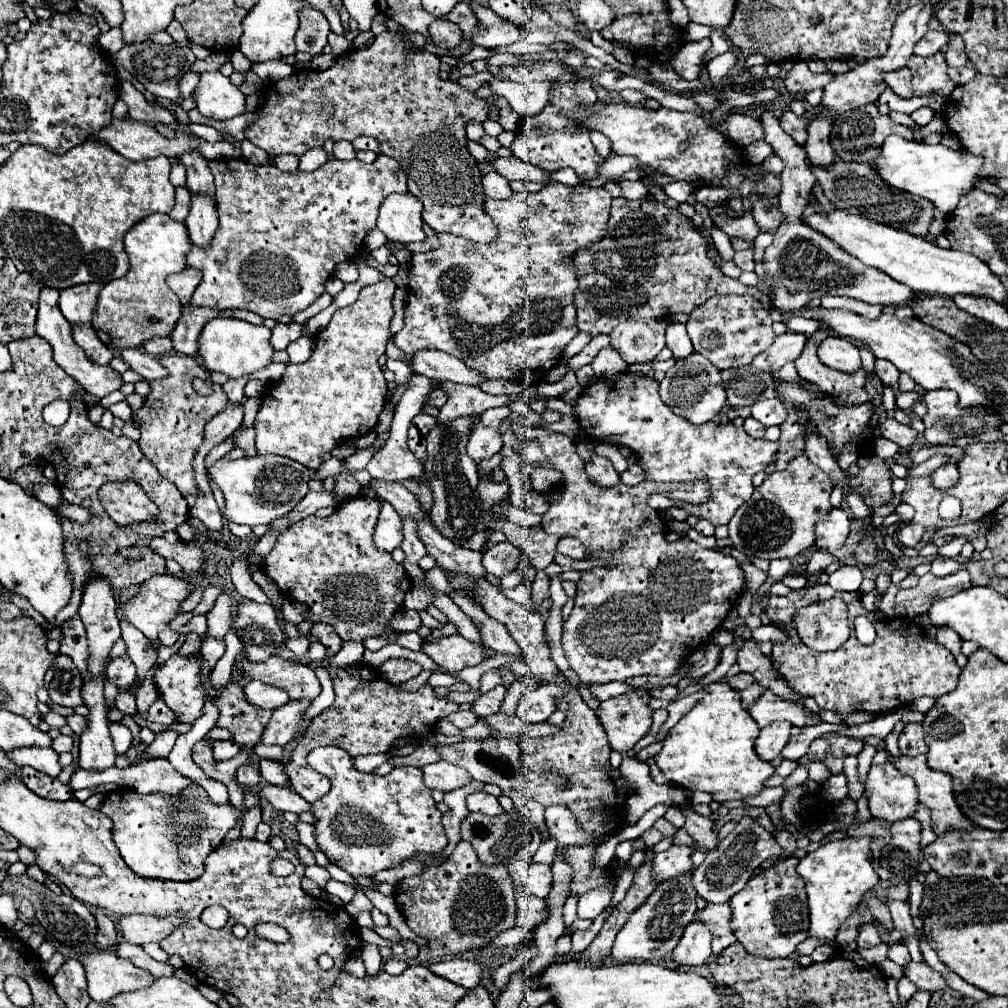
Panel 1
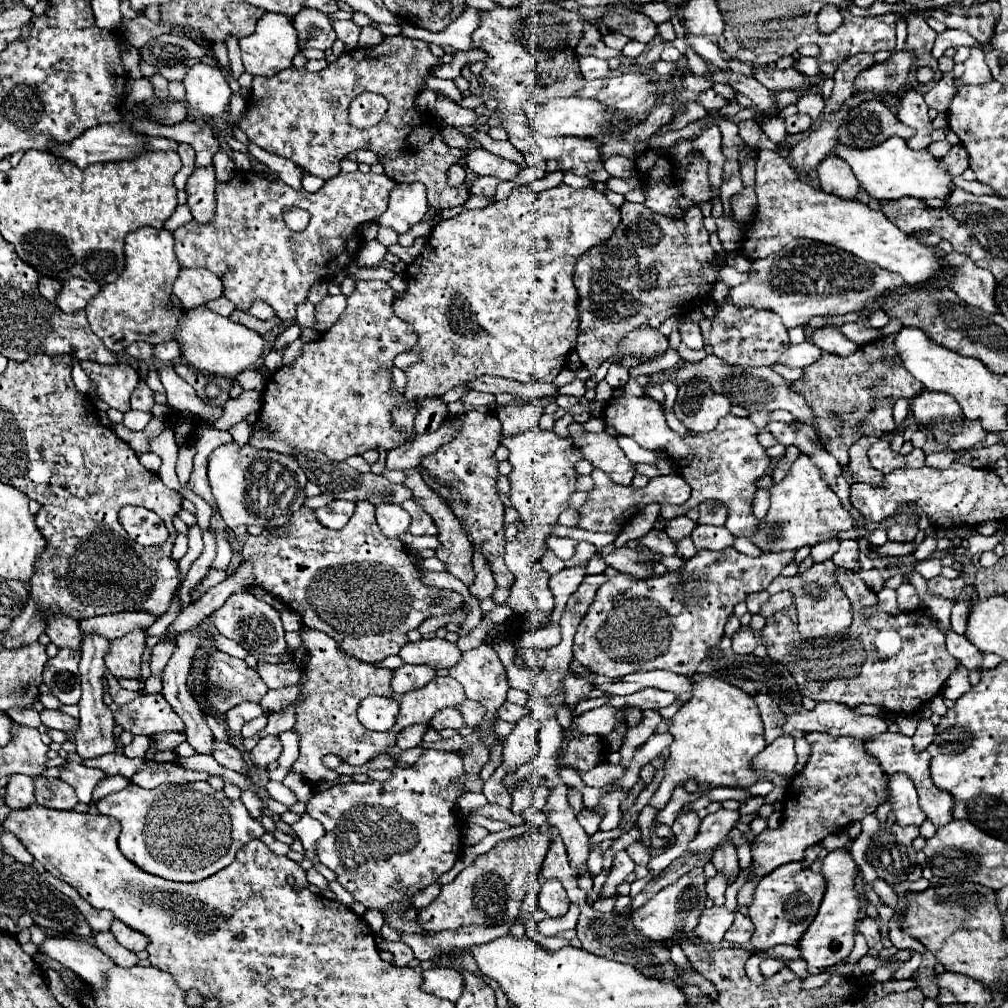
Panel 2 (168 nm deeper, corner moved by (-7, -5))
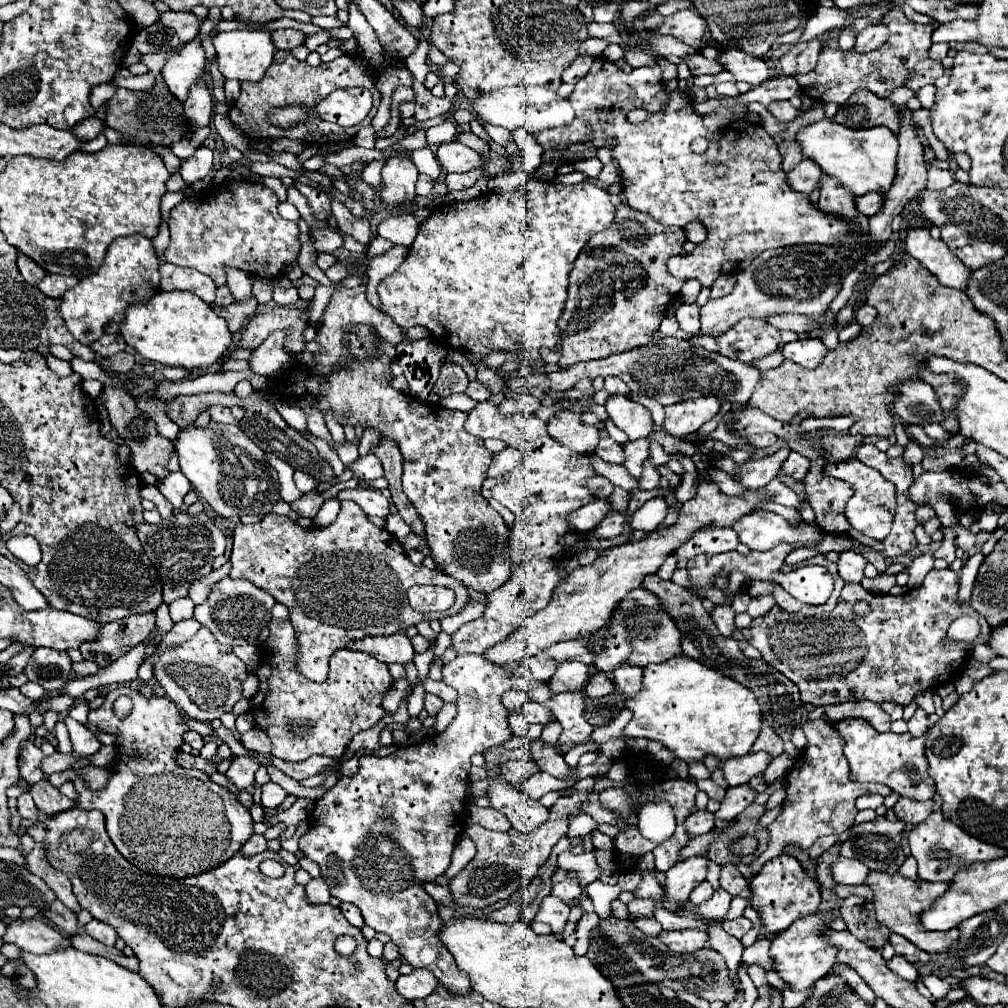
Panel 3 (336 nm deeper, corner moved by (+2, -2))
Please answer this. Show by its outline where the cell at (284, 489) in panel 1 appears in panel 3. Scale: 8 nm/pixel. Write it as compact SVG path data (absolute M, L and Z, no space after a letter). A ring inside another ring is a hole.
M210 422L206 428L190 426L188 430L182 430L178 438L174 440L176 450L180 454L180 470L184 476L192 482L198 496L218 514L224 518L236 518L242 514L270 514L274 504L280 502L280 482L278 472L270 466L264 450L260 450L238 426L224 426Z

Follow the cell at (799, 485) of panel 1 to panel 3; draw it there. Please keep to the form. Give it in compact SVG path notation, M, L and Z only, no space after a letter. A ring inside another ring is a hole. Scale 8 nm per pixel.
M790 452L790 456L788 456L788 460L782 464L782 472L786 474L786 476L790 476L790 478L794 478L796 482L802 482L804 480L804 476L806 476L806 472L808 472L808 458L806 456L802 456L802 454L798 454L798 452Z

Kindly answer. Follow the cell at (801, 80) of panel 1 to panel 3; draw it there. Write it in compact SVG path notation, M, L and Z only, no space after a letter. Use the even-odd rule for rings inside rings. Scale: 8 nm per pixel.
M736 48L734 50L726 50L718 58L718 62L724 64L734 74L736 80L744 80L752 88L764 84L770 78L770 68L768 68L768 64L762 58L748 56L744 52L736 50Z

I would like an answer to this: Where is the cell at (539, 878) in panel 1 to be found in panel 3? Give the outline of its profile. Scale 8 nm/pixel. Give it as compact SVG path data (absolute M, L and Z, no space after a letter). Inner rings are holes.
M548 894L540 902L540 910L536 914L536 920L548 924L554 934L560 934L564 930L564 926L566 926L568 912L570 912L570 906L568 904L564 904L558 896Z

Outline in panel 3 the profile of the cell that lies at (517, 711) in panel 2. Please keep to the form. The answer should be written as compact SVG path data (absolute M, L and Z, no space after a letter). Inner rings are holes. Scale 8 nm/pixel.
M528 700L528 702L522 706L522 714L526 716L526 722L528 722L528 724L536 724L536 722L548 724L548 722L554 720L554 716L550 714L548 708L544 708L544 706L540 706L540 704L532 702L532 700Z

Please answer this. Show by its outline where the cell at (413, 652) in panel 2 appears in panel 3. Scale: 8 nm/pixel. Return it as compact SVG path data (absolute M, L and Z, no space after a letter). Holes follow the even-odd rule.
M398 632L394 636L376 636L376 638L364 638L358 640L356 644L352 644L350 650L360 650L366 652L370 656L374 656L376 660L382 660L384 664L408 664L414 662L414 648L408 640L406 634Z

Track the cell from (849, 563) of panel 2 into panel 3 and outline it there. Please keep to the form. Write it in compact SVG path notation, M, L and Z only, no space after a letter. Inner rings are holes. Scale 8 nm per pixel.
M846 550L846 552L840 552L836 566L838 566L838 574L844 582L860 582L864 578L866 560L862 558L862 554L858 554L854 550Z

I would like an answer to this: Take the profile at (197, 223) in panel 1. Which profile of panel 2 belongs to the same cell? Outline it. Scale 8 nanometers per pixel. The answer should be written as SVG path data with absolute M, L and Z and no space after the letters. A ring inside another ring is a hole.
M213 165L197 167L193 175L189 177L185 191L187 191L187 203L191 207L193 219L199 223L209 223L215 211L215 169Z

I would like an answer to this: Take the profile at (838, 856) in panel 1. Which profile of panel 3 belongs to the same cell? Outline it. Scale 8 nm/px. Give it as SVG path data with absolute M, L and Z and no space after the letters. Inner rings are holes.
M818 910L814 914L808 914L796 920L788 928L788 932L780 932L780 936L772 940L770 956L774 958L774 970L794 990L804 990L812 986L818 978L826 976L828 970L836 964L836 948L828 942L828 936L826 936L826 932L830 930L828 928L830 920L832 916L826 910Z

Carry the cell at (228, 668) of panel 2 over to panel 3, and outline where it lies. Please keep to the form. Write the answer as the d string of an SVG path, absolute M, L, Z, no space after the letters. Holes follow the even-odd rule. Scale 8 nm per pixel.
M204 626L192 640L176 646L170 652L164 652L154 666L154 678L166 690L168 698L188 718L202 722L220 718L222 712L230 712L232 706L242 698L242 682L236 680L240 672L244 672L244 664L232 652L232 646L222 646Z

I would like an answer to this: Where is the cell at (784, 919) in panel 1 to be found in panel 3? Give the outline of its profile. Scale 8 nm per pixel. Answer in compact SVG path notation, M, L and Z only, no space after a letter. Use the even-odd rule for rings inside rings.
M780 856L780 860L770 860L764 868L752 878L752 908L758 912L764 934L778 934L786 930L794 920L808 916L820 908L822 896L818 882L802 868L794 856Z

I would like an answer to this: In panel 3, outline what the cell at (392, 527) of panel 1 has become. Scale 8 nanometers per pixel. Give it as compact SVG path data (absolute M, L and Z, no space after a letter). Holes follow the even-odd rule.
M354 488L354 490L340 490L338 500L354 500L368 516L382 516L386 518L390 514L390 502L380 490L364 490L364 488Z

